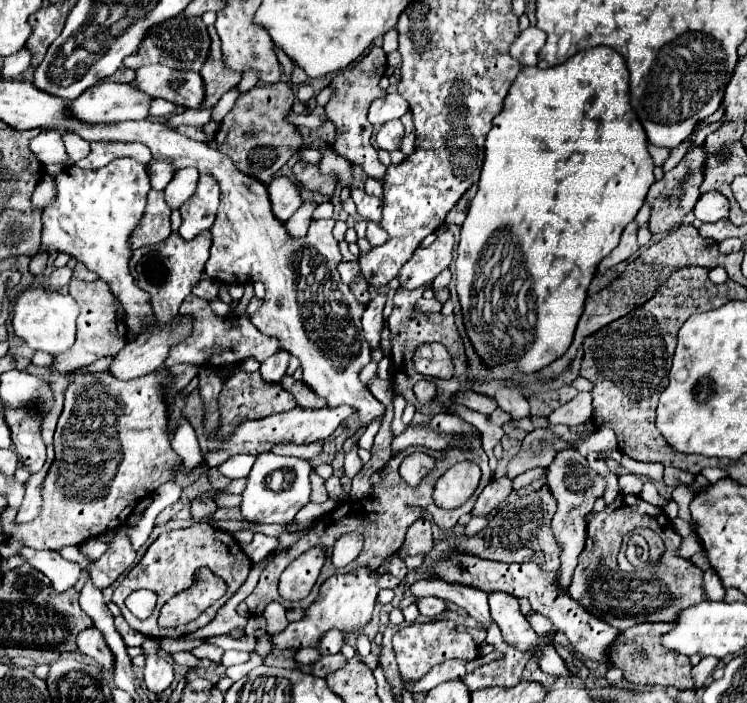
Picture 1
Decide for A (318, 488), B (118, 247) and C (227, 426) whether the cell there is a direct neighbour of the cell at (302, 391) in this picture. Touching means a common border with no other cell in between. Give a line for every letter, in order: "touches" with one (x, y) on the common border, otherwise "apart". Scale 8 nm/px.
A: apart
B: apart
C: touches (286, 389)

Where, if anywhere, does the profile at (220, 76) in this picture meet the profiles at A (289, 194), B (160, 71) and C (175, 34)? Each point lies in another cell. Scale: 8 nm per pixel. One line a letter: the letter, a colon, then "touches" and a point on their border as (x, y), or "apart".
A: apart
B: touches (205, 88)
C: touches (209, 49)

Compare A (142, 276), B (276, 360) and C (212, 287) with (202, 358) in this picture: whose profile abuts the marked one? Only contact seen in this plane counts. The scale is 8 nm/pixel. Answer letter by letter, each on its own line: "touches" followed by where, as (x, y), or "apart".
A: touches (183, 301)
B: touches (271, 354)
C: touches (200, 297)

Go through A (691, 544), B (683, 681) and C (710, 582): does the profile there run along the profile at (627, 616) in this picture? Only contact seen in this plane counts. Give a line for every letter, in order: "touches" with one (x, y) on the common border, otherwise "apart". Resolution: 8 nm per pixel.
A: touches (679, 548)
B: touches (645, 622)
C: touches (701, 586)

